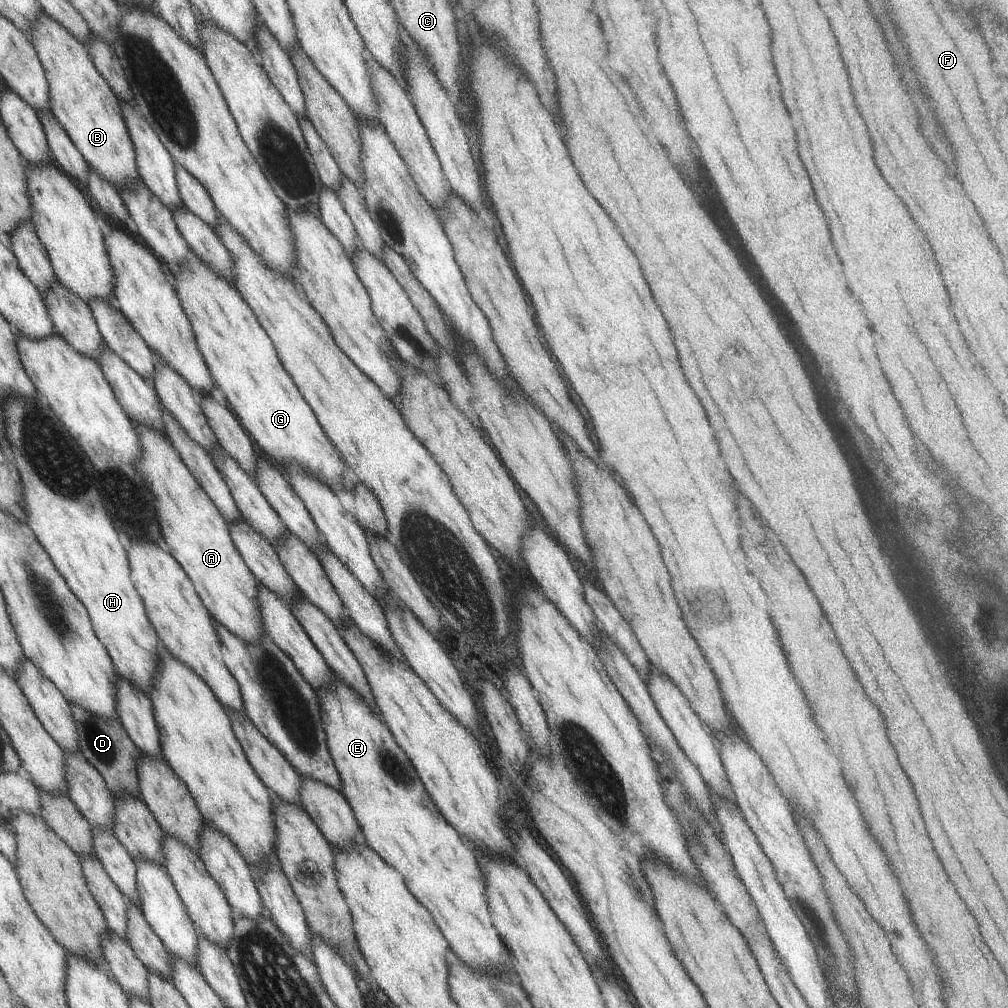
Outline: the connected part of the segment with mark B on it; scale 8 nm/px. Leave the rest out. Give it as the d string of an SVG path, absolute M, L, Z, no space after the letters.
M43 11L31 24L31 35L32 44L45 70L49 88L49 110L64 127L69 139L73 142L75 148L80 151L90 169L94 169L102 178L105 178L105 181L111 182L118 190L122 187L131 187L140 178L136 164L135 148L121 111L121 102L107 80L96 68L87 46L71 32L68 32L65 26L62 26Z

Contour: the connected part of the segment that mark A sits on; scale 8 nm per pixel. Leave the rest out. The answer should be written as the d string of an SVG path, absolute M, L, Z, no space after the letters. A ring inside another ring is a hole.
M136 425L141 453L135 469L155 498L155 513L163 545L193 582L202 604L214 622L224 625L243 641L256 642L266 635L259 609L258 582L238 554L229 524L215 502L198 484L180 453L167 437L148 425Z

